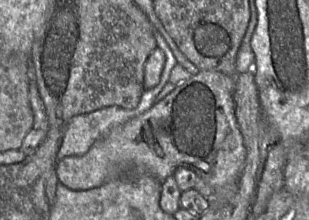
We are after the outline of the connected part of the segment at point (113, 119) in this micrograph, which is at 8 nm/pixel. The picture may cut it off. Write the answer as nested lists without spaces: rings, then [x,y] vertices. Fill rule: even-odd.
[[[154,29],[154,36],[156,39],[157,47],[160,48],[165,54],[165,65],[159,83],[155,87],[143,92],[138,105],[134,109],[124,109],[120,106],[113,105],[98,109],[90,113],[80,114],[72,117],[64,130],[62,143],[57,152],[57,161],[67,156],[84,155],[97,140],[106,136],[114,127],[127,122],[131,118],[145,113],[156,103],[155,99],[168,82],[171,71],[177,64],[177,60],[172,50],[165,42],[164,38],[156,29]]]

